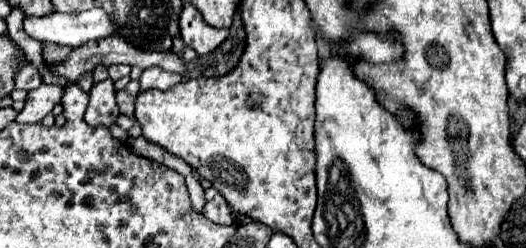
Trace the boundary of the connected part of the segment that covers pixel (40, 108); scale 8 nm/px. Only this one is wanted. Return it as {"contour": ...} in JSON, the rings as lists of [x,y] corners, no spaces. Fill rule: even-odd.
{"contour":[[[41,84],[39,88],[31,90],[25,100],[25,108],[19,112],[17,122],[19,124],[35,124],[41,122],[43,116],[47,116],[55,104],[61,102],[63,86],[59,84]]]}

